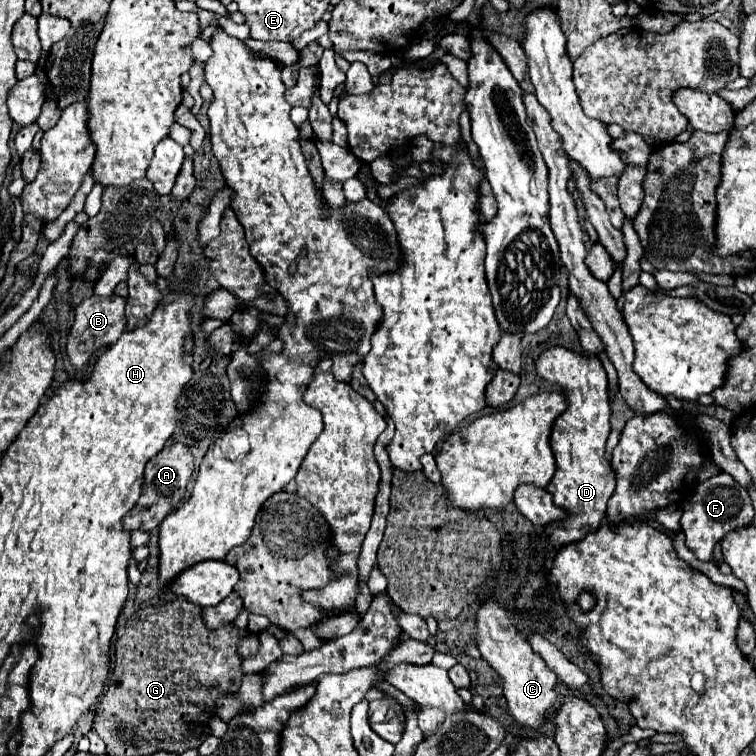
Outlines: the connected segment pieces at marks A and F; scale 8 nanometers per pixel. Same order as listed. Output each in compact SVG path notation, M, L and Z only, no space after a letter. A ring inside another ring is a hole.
M173 443L163 451L159 451L155 457L151 457L149 463L145 465L141 497L123 519L125 529L151 531L153 527L157 527L185 497L185 487L187 487L187 481L191 479L191 473L193 473L193 455L185 443Z
M719 473L703 483L697 485L695 493L683 503L683 515L681 515L681 529L685 535L687 547L695 553L699 561L711 561L715 545L733 529L745 527L753 521L753 505L749 493L731 481L727 473Z

